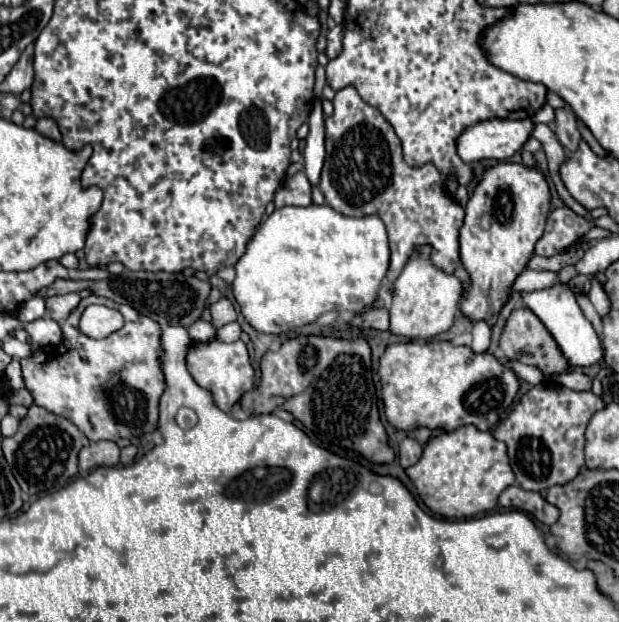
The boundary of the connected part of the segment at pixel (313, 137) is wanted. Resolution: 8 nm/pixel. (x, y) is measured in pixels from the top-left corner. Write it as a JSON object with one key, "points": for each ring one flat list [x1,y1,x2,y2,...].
{"points":[[322,99,314,101,314,107,310,111,310,133,306,137,306,149,304,149,304,173,312,185,320,183,320,173,324,165,324,111,322,111]]}

